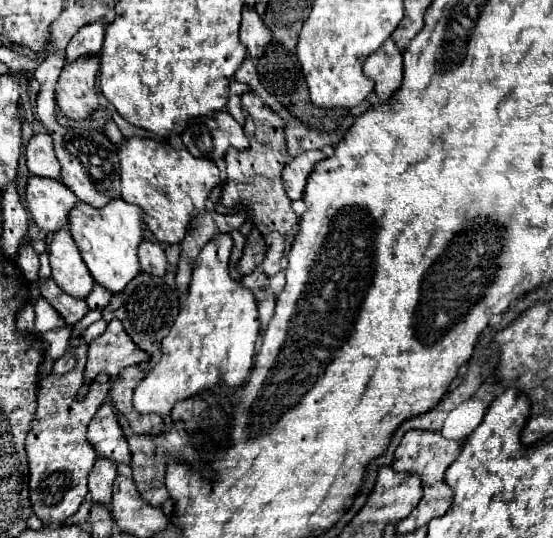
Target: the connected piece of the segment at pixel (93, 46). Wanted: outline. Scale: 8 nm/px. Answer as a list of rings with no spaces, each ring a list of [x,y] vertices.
[[[98,20],[82,26],[66,48],[66,60],[76,60],[86,54],[100,54],[106,26],[108,26],[106,20]]]

